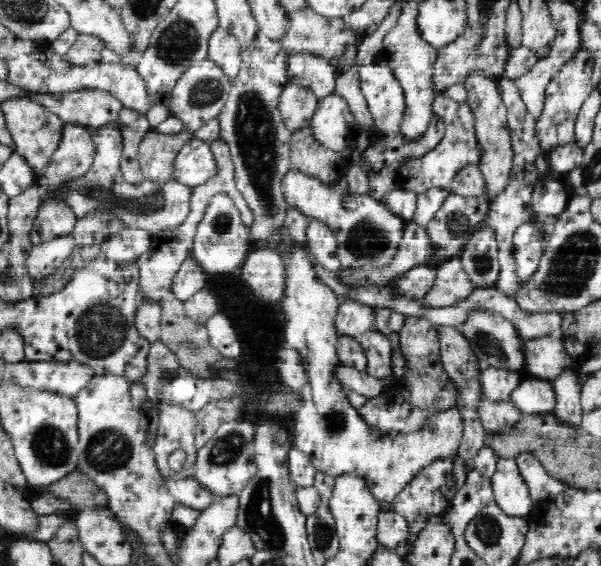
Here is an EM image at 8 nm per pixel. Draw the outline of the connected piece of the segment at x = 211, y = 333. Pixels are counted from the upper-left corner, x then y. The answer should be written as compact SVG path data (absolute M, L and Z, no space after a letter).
M213 315L204 326L209 337L209 344L218 352L221 359L238 363L242 357L242 345L238 340L240 335L236 334L228 317Z

